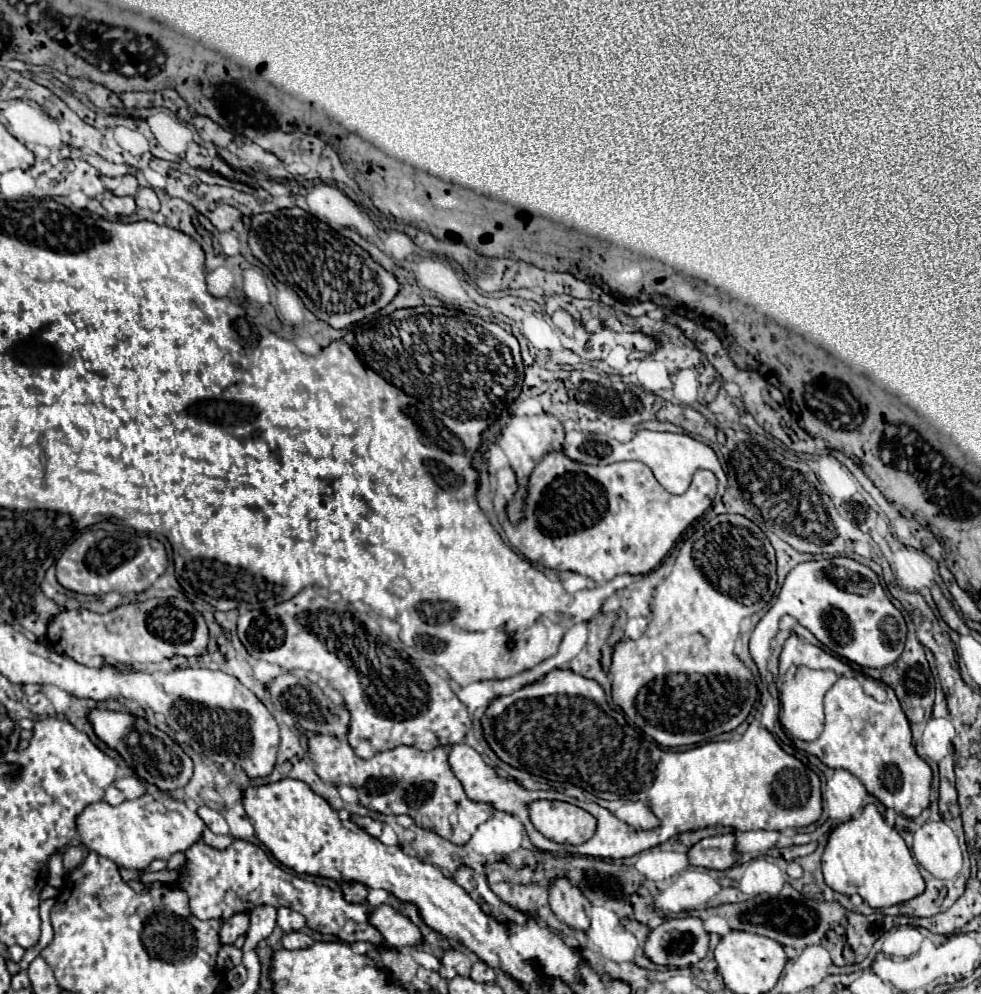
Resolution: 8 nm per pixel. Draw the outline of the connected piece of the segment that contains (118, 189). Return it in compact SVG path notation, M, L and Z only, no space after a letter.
M125 174L115 180L115 188L111 188L111 190L117 196L133 196L137 192L137 188L139 188L137 178L133 174Z

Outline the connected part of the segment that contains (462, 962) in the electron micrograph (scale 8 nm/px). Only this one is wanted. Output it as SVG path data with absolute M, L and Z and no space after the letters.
M447 950L441 958L441 968L439 968L439 974L443 978L453 978L457 974L461 976L469 976L471 972L471 958L463 952L457 952L457 950Z

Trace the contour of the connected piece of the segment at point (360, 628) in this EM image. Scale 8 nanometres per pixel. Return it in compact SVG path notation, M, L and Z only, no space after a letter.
M313 588L301 590L287 602L269 610L247 610L239 614L237 636L253 658L281 666L285 672L301 668L317 672L335 690L343 694L345 708L351 714L347 742L359 758L371 758L397 746L413 746L417 750L433 750L445 744L461 744L471 728L467 708L451 690L449 682L439 678L431 668L413 662L397 642L391 642L369 614L359 614L347 602L331 602Z

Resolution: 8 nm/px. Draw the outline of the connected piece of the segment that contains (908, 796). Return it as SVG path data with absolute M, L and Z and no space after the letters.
M791 636L781 652L781 682L785 680L785 674L791 666L833 670L839 676L831 690L825 694L825 732L817 738L817 742L797 740L792 742L793 745L807 754L817 756L829 768L849 770L881 804L907 818L917 818L925 808L929 808L933 772L929 764L915 752L909 720L901 710L895 692L887 688L889 700L885 704L877 704L875 698L861 690L856 673L849 664L827 654L823 648L803 642L797 636Z

